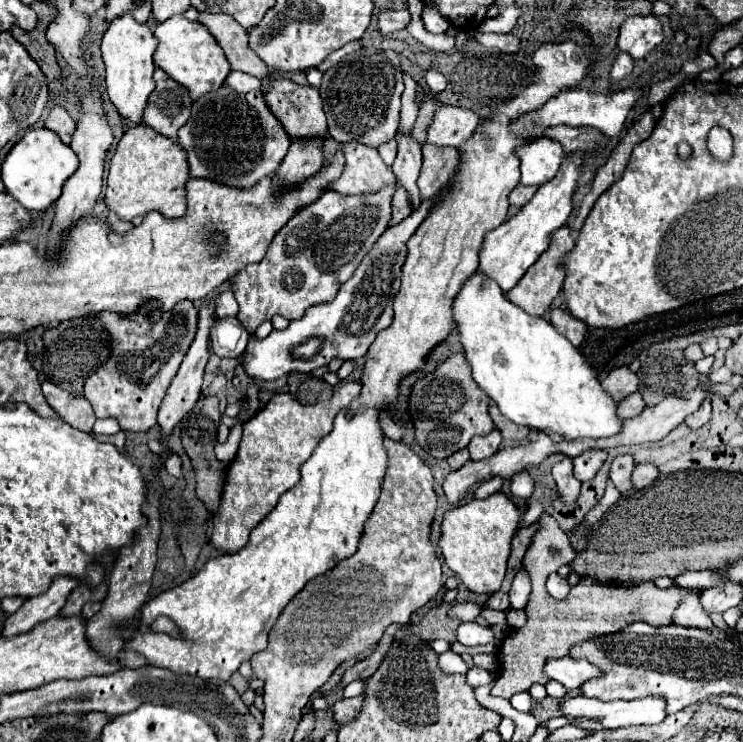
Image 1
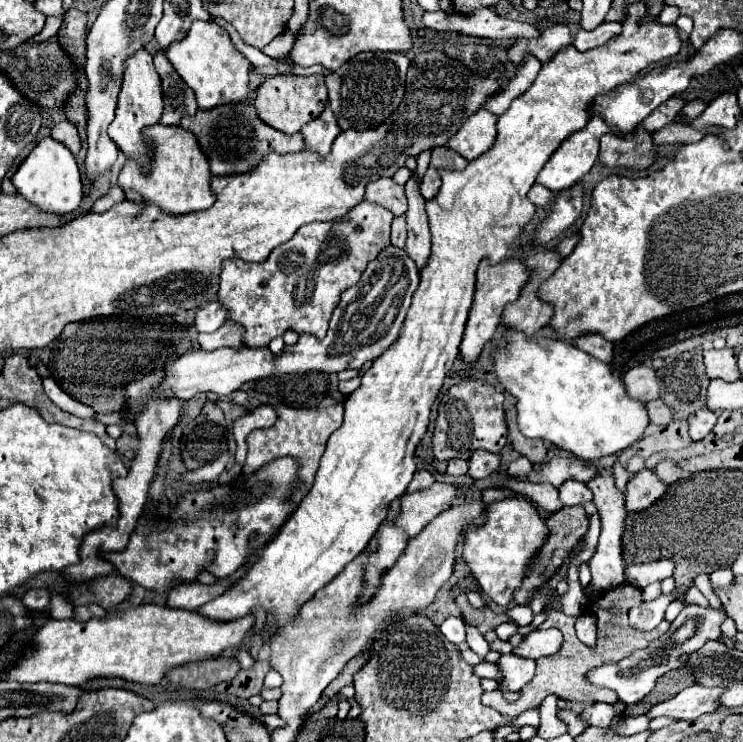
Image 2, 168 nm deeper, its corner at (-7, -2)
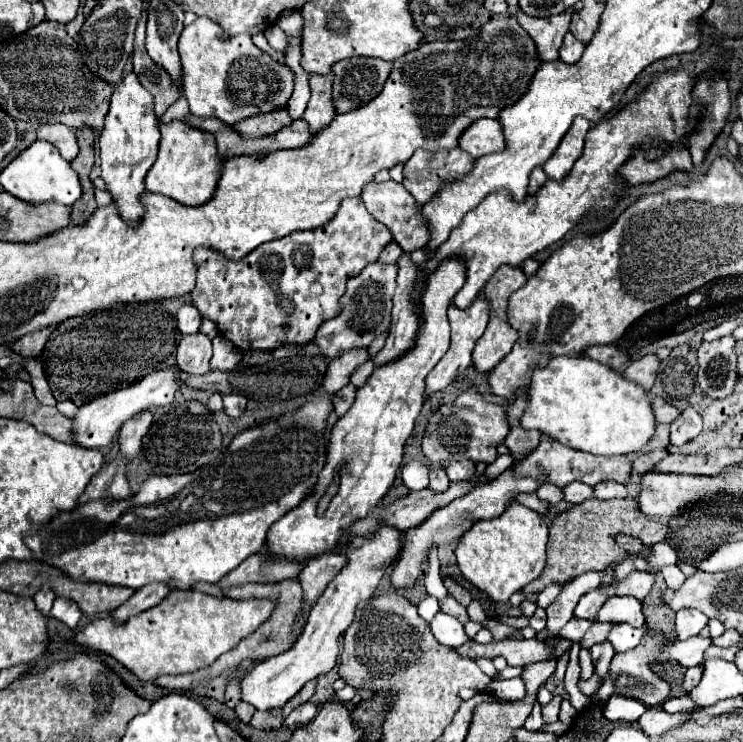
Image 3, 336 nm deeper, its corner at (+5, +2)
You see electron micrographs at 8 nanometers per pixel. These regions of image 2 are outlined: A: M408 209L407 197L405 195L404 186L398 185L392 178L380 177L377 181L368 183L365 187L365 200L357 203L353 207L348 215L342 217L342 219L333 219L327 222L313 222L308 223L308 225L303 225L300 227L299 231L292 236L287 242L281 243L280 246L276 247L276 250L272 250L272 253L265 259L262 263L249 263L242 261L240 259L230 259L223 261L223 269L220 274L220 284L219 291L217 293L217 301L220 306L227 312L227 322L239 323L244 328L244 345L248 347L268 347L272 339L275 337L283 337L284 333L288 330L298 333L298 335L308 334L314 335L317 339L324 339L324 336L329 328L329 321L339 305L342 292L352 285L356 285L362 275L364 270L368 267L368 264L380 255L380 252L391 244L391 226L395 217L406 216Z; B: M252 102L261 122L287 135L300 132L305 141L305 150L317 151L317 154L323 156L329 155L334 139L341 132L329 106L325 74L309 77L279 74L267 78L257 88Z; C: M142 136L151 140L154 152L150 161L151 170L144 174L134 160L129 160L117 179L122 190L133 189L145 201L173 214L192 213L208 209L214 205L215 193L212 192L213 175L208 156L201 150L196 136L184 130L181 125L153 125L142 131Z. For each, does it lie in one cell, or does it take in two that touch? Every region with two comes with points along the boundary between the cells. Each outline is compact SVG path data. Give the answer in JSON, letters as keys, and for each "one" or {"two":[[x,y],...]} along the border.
{"A":{"two":[[364,200],[380,204],[394,215]]},"B":{"two":[[328,102],[311,121],[306,122],[301,127],[300,131]]},"C":"one"}

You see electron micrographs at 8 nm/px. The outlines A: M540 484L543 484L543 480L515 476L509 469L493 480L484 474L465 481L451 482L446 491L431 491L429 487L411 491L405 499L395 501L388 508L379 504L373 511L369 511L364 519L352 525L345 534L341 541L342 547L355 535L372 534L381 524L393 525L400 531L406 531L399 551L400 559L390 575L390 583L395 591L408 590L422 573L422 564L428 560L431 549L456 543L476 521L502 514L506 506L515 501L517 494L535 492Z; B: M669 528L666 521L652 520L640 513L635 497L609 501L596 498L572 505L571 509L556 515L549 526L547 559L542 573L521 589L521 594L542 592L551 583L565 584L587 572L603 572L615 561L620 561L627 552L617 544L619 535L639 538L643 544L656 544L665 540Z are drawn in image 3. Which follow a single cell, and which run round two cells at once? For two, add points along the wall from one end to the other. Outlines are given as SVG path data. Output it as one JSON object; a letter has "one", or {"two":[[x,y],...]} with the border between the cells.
{"A":{"two":[[489,482],[484,482],[444,506],[436,508],[426,518],[406,531]]},"B":"one"}

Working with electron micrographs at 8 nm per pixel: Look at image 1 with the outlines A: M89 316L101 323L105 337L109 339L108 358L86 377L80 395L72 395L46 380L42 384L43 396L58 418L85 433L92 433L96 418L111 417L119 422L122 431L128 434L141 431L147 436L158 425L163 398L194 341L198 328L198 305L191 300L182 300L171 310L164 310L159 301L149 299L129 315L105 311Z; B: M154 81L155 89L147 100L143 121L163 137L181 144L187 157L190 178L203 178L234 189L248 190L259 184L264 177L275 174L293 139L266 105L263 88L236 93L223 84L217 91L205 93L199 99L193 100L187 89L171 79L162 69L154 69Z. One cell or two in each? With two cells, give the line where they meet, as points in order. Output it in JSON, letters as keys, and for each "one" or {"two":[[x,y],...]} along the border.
{"A":{"two":[[80,395],[88,402],[96,417]]},"B":{"two":[[194,100],[191,103],[190,114],[187,120],[177,132],[178,141]]}}

